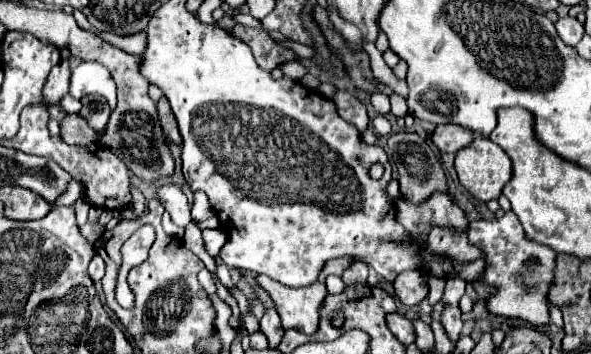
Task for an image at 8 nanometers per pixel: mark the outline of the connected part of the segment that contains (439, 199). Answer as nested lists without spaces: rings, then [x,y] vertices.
[[[434,194],[424,204],[410,204],[402,198],[396,200],[396,218],[414,238],[428,236],[432,226],[450,228],[454,232],[468,230],[466,214],[448,198],[448,194]]]

